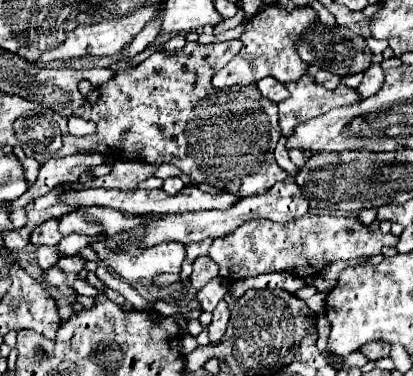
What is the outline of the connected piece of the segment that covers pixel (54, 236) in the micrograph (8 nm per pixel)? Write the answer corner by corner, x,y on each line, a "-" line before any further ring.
56,219
46,221
38,229
34,229
34,233
30,235
32,245
56,245
60,239
62,239
62,235
58,231
58,221

